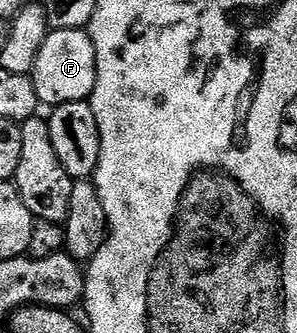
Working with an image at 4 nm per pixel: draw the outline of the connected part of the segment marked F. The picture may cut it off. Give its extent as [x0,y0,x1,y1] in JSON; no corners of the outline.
[31,29,97,108]

